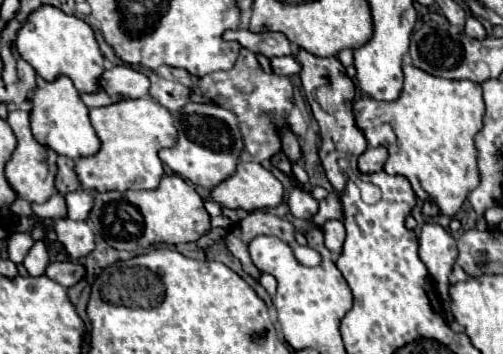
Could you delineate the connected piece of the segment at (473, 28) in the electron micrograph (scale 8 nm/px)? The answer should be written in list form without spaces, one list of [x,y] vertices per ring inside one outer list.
[[[467,17],[467,23],[465,23],[465,35],[473,37],[473,39],[485,39],[487,37],[487,31],[485,27],[475,19],[475,17]]]

